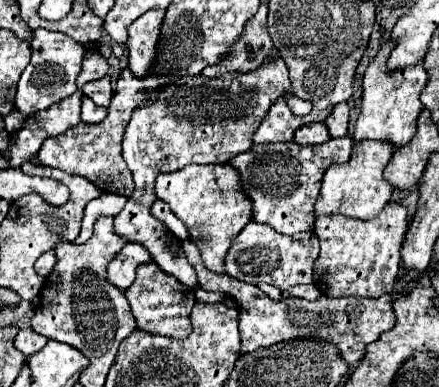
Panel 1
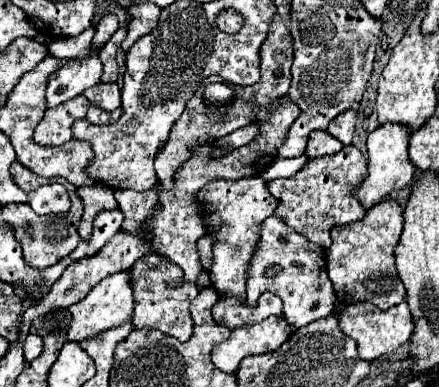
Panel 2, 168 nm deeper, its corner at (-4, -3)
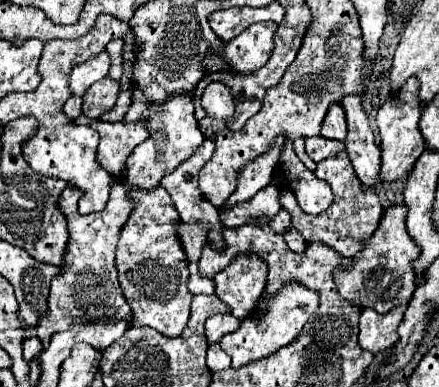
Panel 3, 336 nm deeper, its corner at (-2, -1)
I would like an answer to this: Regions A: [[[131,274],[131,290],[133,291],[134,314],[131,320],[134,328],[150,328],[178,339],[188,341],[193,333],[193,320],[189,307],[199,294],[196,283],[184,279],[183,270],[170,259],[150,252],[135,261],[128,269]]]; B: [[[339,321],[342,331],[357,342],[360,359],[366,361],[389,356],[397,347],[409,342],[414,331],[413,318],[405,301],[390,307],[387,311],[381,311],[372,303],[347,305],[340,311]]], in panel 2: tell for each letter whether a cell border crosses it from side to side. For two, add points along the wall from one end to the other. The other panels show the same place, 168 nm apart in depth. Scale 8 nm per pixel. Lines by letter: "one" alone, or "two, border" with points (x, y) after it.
A: one
B: one

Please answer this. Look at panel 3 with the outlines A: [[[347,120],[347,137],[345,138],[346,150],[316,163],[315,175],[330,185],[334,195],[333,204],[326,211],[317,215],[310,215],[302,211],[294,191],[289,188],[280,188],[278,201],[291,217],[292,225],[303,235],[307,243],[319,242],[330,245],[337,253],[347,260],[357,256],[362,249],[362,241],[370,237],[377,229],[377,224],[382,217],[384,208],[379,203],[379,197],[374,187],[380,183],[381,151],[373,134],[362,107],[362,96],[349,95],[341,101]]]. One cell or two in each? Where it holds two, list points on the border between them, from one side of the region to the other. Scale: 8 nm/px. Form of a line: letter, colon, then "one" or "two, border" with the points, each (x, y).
A: two, border (346, 150), (348, 159), (352, 164), (352, 169), (358, 179), (365, 186), (373, 188)

